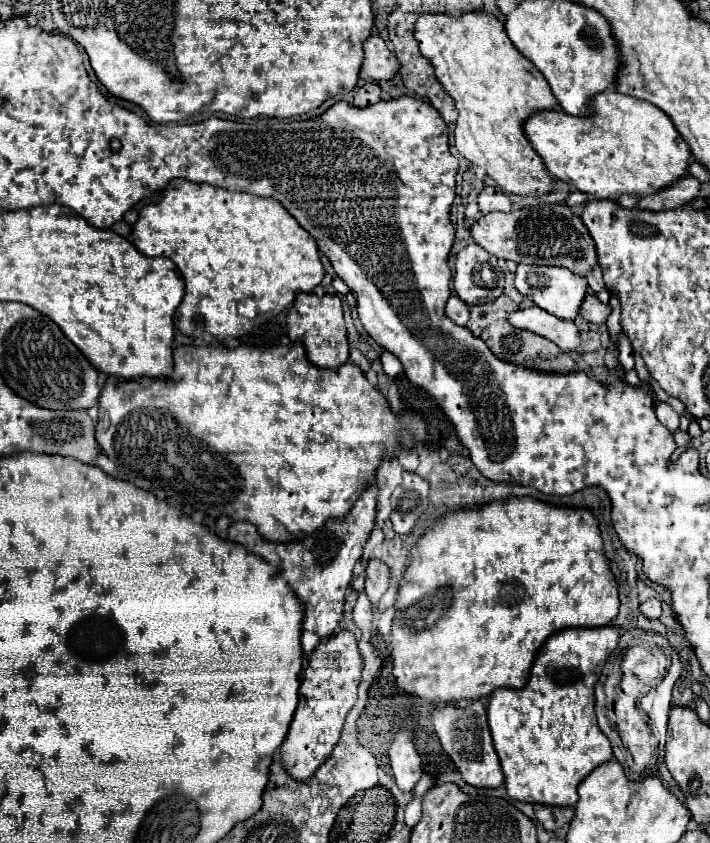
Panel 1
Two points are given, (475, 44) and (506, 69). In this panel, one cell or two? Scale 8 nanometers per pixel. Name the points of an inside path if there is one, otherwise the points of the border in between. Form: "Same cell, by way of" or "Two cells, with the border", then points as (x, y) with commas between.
Same cell, by way of (487, 59)

